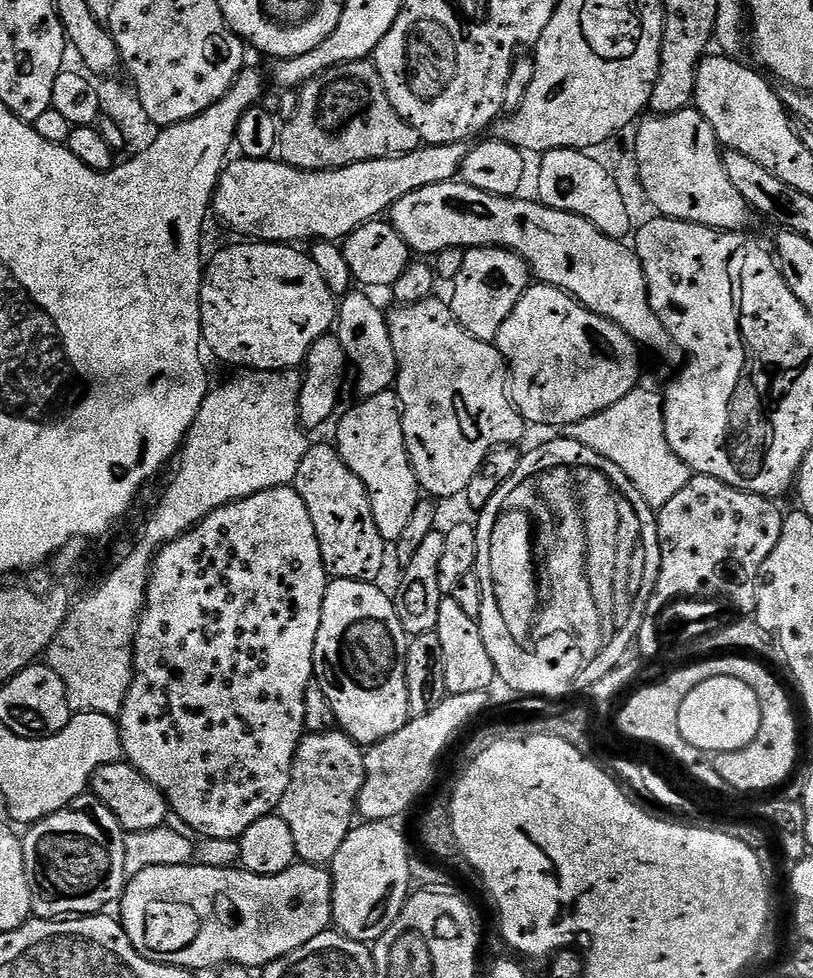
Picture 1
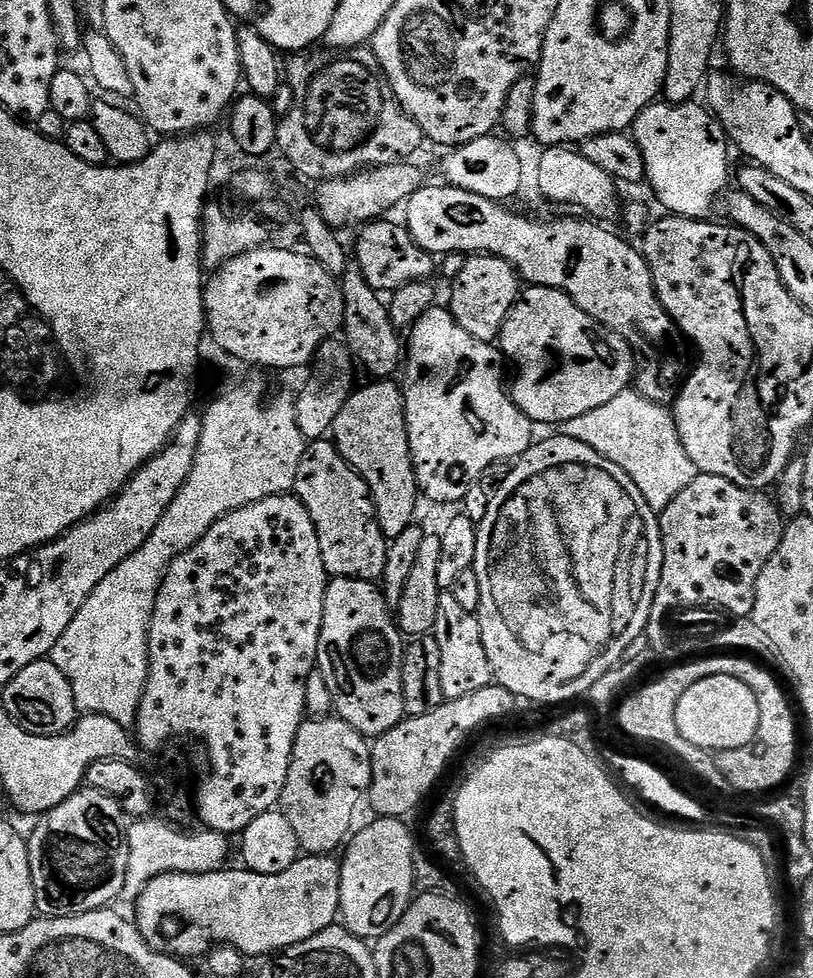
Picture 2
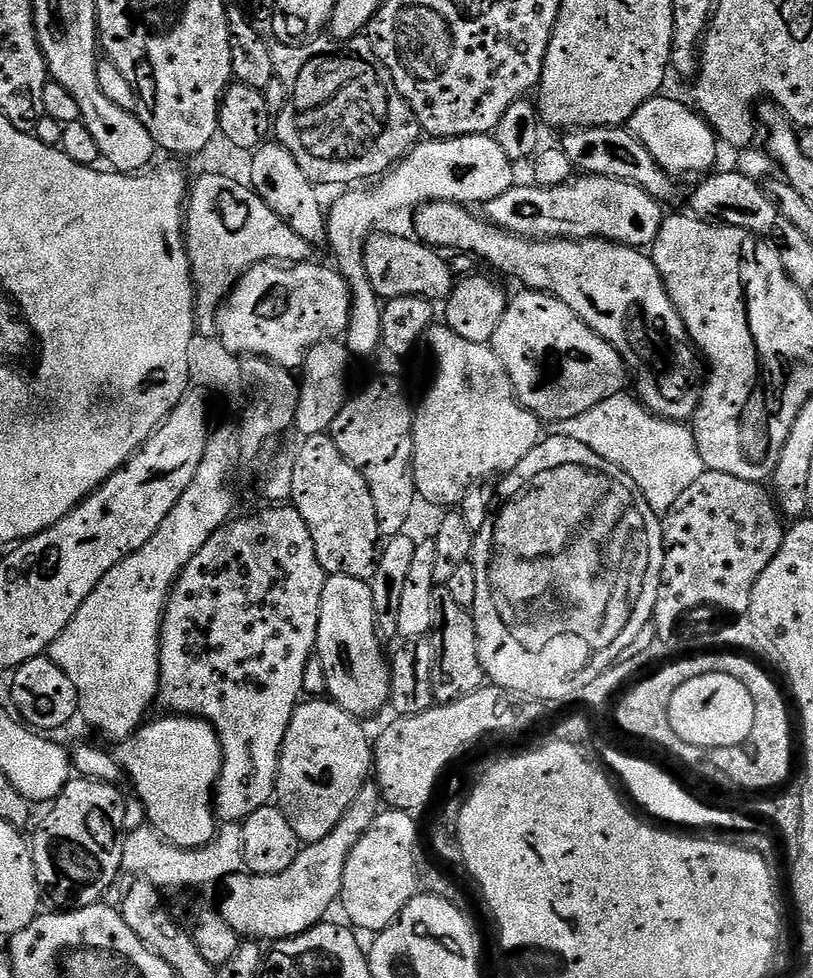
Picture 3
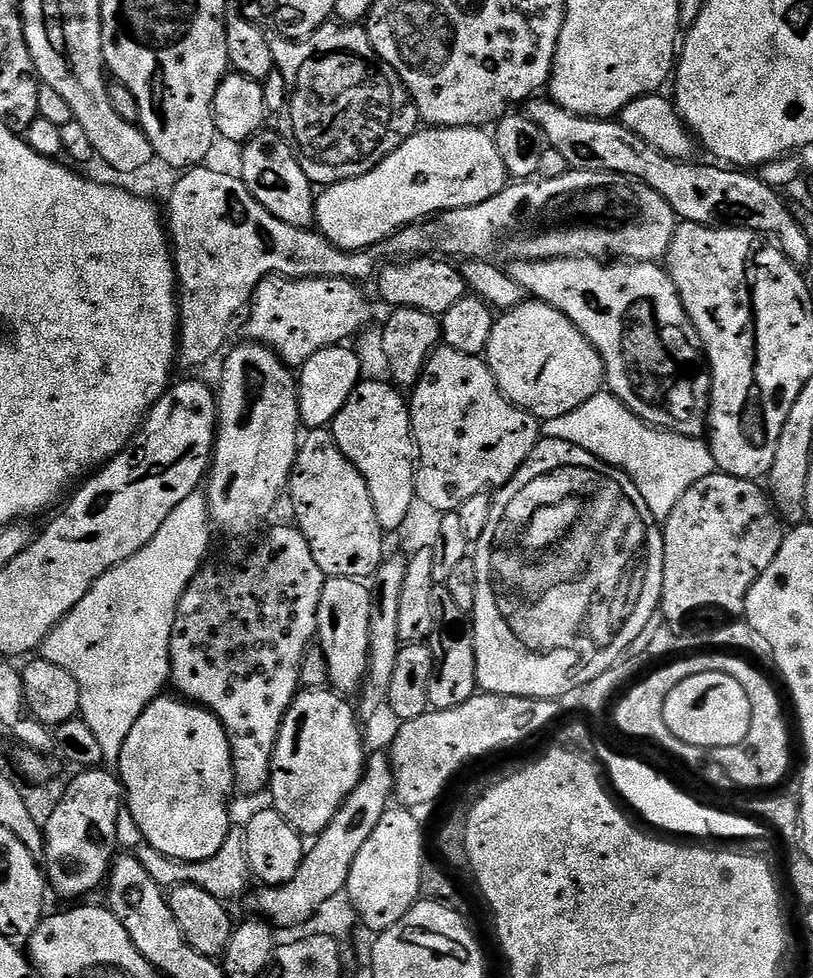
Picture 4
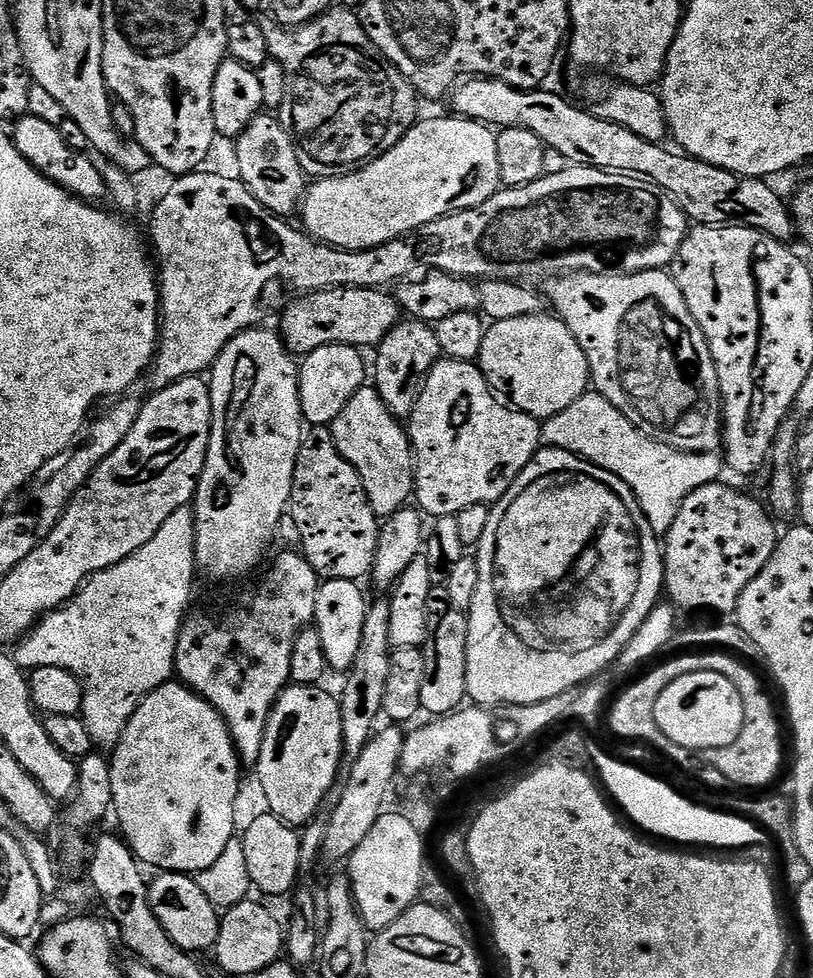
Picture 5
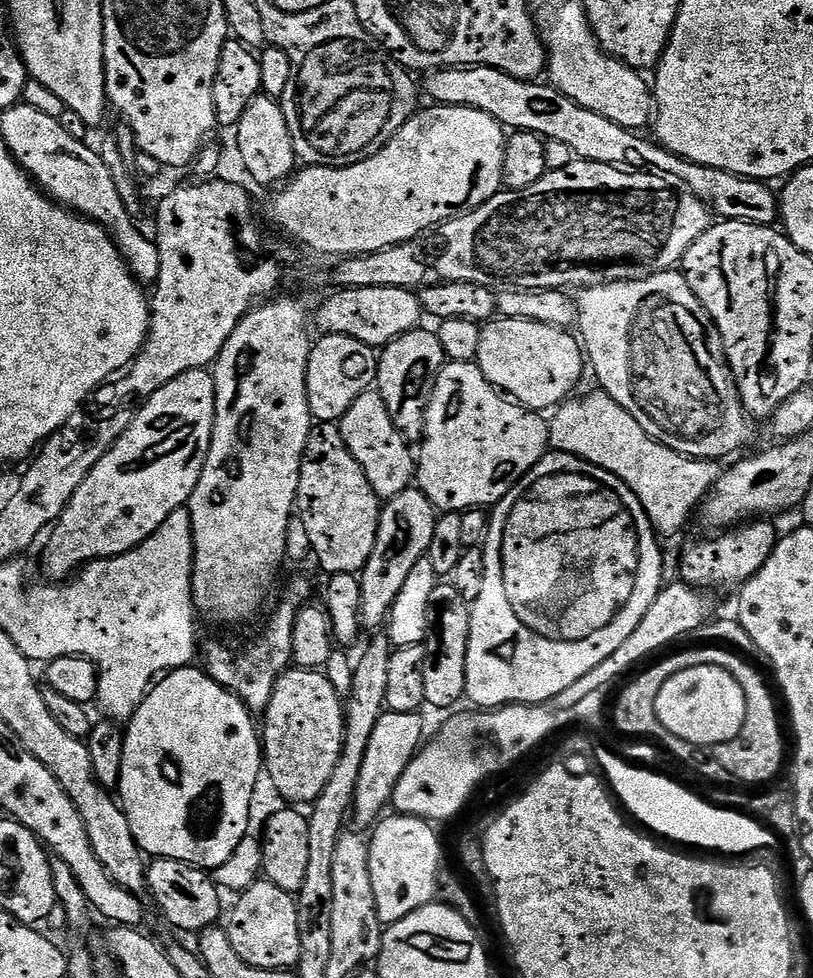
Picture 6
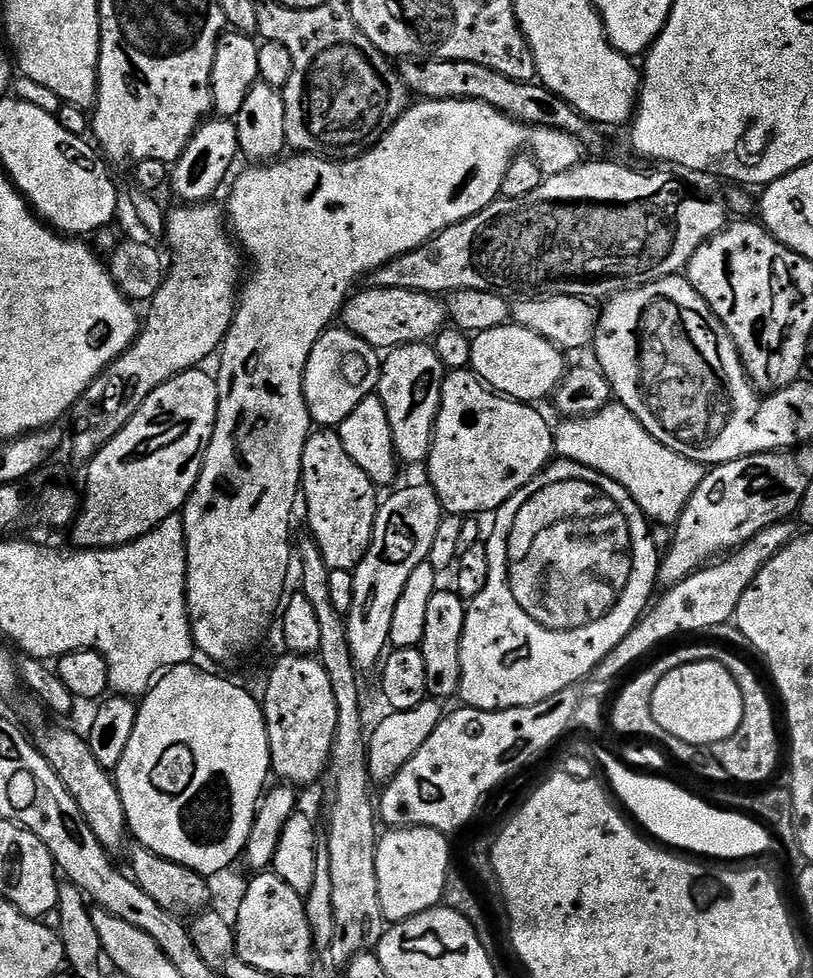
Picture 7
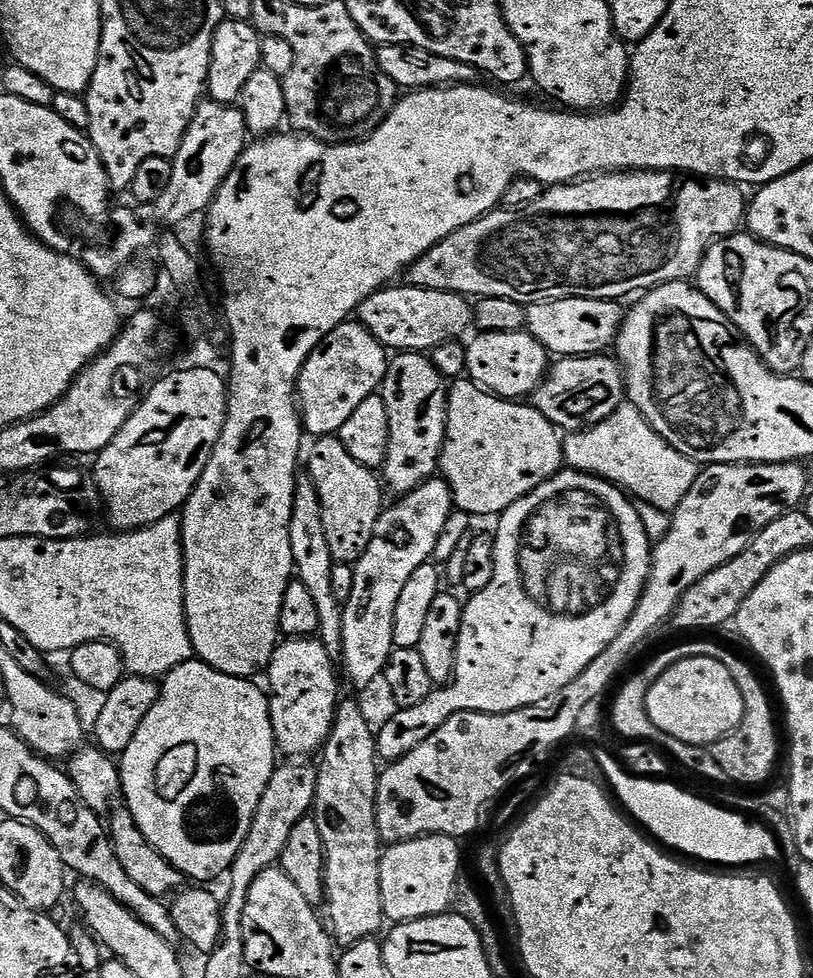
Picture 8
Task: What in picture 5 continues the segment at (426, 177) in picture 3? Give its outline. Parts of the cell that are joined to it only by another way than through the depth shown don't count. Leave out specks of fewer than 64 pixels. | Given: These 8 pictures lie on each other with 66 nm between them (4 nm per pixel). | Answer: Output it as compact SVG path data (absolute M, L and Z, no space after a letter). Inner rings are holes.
M455 114L447 115L436 116L433 120L421 119L413 124L412 129L391 150L357 172L317 179L313 183L316 185L307 189L302 201L303 227L308 235L336 248L366 250L382 246L399 236L407 236L423 224L450 216L453 212L477 208L479 204L488 201L498 190L498 185L501 185L496 132L477 120L466 120Z

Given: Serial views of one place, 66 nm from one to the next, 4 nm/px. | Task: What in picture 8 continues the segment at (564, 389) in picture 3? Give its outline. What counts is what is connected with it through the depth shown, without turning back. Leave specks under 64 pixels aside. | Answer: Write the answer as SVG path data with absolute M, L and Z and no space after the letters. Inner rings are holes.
M526 330L518 332L480 332L472 341L467 341L467 375L487 388L494 396L503 396L513 402L531 397L548 375L550 354Z

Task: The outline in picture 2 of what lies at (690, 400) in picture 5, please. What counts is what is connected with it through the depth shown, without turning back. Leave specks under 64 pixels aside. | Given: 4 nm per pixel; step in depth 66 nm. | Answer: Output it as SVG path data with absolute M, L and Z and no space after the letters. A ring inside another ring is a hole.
M451 186L428 187L420 187L406 202L406 227L419 248L431 252L436 258L443 258L452 252L497 256L516 269L521 281L537 288L553 288L564 292L583 312L590 314L590 318L604 324L611 332L630 338L631 343L638 348L640 344L642 356L644 351L645 358L652 363L652 377L642 385L643 391L651 400L664 404L677 395L685 379L686 368L684 372L684 364L675 348L686 344L686 337L662 306L648 264L644 260L644 253L639 247L631 248L622 237L615 236L608 229L610 227L588 218L556 220L551 224L548 220L531 220L528 216L518 216L503 203L492 198L482 198L482 194L470 194L470 190Z

